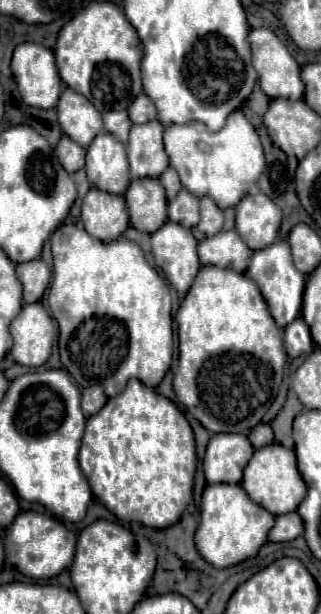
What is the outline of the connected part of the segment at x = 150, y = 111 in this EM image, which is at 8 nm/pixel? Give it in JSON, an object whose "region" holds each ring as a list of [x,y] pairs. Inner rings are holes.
{"region":[[[138,95],[138,99],[134,99],[134,103],[128,107],[128,115],[132,119],[132,123],[146,123],[156,119],[156,107],[150,101],[148,95]]]}

